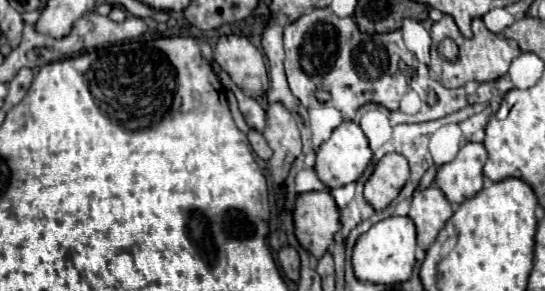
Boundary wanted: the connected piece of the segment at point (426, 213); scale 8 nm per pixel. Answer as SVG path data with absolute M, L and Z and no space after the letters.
M428 187L414 193L408 217L416 223L418 245L426 251L452 217L452 207L438 187Z

